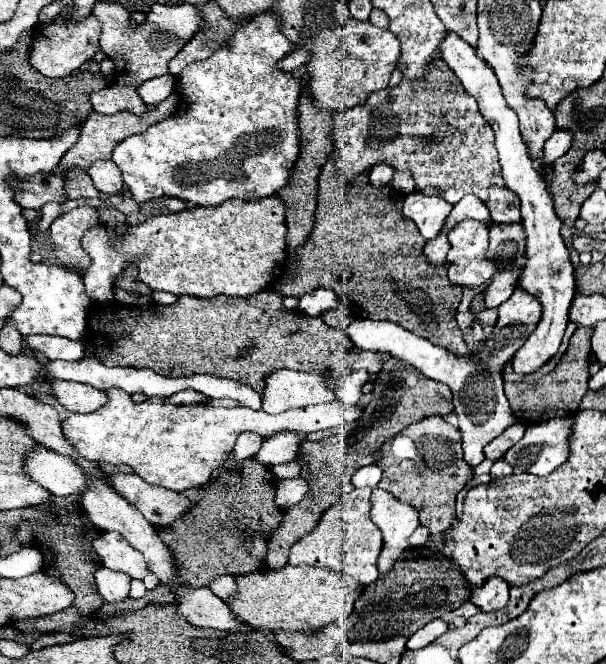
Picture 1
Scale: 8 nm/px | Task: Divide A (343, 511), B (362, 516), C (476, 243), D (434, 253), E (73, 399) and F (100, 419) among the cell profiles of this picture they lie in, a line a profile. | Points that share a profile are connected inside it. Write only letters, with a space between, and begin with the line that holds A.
A B
C
D
E
F

